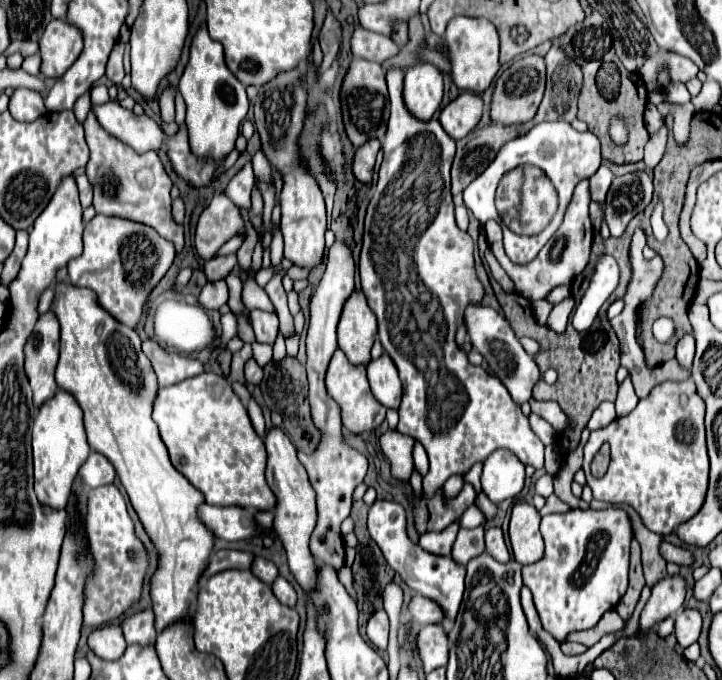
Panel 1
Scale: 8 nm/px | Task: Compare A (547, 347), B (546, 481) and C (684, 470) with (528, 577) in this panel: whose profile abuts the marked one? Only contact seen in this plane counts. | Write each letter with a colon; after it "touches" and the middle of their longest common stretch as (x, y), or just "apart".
A: touches (578, 442)
B: touches (553, 488)
C: touches (583, 449)

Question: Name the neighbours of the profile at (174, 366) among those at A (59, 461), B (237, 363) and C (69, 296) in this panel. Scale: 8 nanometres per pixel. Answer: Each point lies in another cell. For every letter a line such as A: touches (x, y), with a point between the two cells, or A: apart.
A: apart
B: apart
C: touches (150, 364)

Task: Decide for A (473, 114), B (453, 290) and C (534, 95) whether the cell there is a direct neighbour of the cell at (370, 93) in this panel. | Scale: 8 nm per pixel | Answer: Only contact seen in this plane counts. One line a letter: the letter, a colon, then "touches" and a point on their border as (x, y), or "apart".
A: apart
B: touches (388, 104)
C: apart

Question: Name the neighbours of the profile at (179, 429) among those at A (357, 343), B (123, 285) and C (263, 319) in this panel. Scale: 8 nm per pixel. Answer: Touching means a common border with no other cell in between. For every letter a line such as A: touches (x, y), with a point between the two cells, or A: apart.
A: apart
B: apart
C: apart

